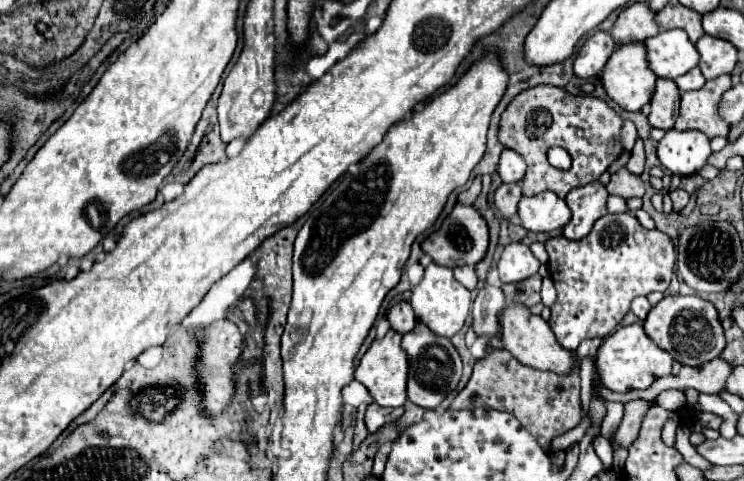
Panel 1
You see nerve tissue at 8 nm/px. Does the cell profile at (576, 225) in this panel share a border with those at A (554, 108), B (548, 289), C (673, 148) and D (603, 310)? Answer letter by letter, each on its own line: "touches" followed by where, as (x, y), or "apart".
A: touches (581, 185)
B: apart
C: apart
D: touches (582, 237)

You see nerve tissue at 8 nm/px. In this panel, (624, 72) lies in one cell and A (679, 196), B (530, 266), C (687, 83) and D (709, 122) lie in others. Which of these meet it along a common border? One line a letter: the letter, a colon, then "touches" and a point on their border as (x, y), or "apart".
A: apart
B: apart
C: apart
D: apart

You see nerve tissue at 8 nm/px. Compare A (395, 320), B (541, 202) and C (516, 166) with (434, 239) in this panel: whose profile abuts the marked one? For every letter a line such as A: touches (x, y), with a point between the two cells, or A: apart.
A: apart
B: apart
C: apart

